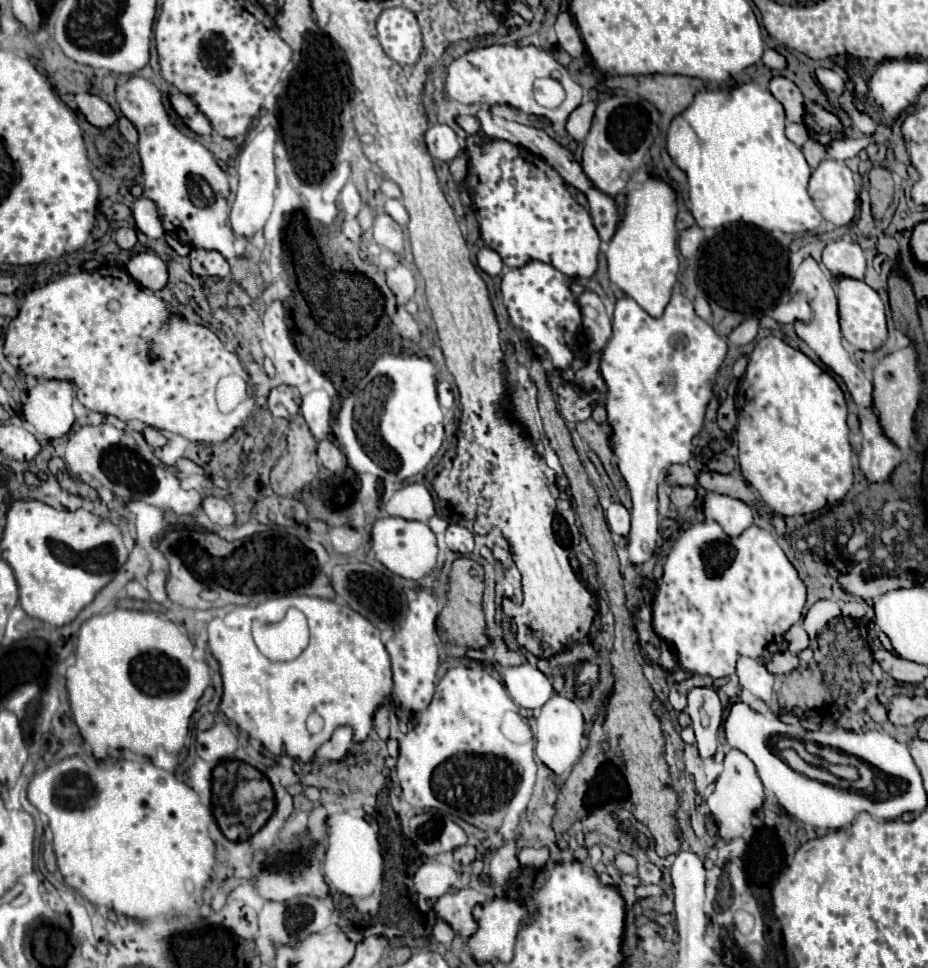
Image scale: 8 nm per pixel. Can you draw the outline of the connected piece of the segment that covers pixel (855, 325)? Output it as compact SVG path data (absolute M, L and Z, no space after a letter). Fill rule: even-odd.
M838 277L834 279L834 285L836 285L836 295L838 295L838 317L840 317L842 337L854 349L876 351L888 337L885 304L880 295L872 287L868 287L864 281L858 281L852 277Z

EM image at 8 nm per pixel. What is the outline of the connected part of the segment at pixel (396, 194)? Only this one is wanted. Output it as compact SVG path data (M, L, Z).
M382 179L382 183L380 183L380 191L382 191L384 197L400 199L400 187L398 187L394 181L390 181L390 179Z

